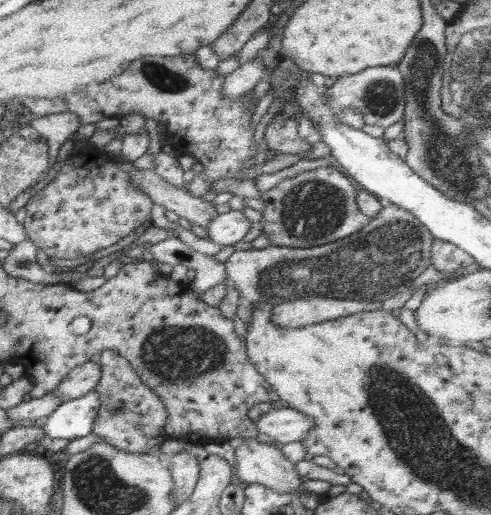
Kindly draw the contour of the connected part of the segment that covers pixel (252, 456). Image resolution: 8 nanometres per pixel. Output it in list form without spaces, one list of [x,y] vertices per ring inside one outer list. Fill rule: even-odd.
[[[250,437],[244,444],[240,444],[235,450],[236,457],[236,475],[248,484],[260,484],[271,488],[282,494],[296,493],[298,487],[305,480],[298,475],[295,465],[287,460],[287,458],[279,450],[279,447],[274,448],[270,443],[263,444],[255,438]]]

